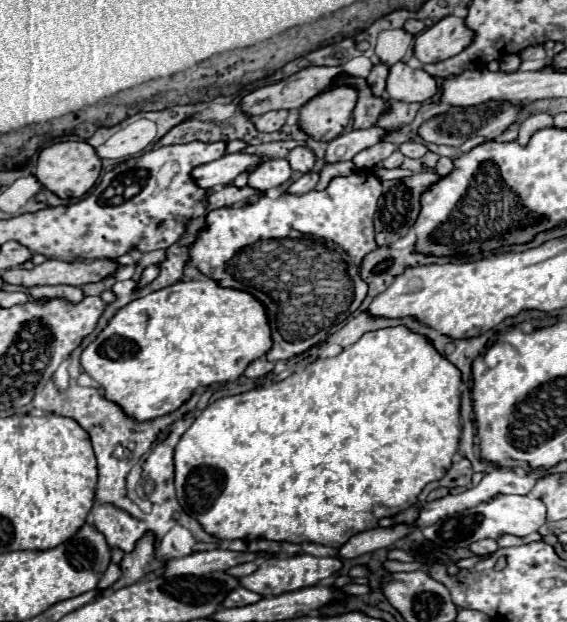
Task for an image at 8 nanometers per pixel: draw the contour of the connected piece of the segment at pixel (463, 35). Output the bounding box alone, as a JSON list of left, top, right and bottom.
[413,17,473,63]

